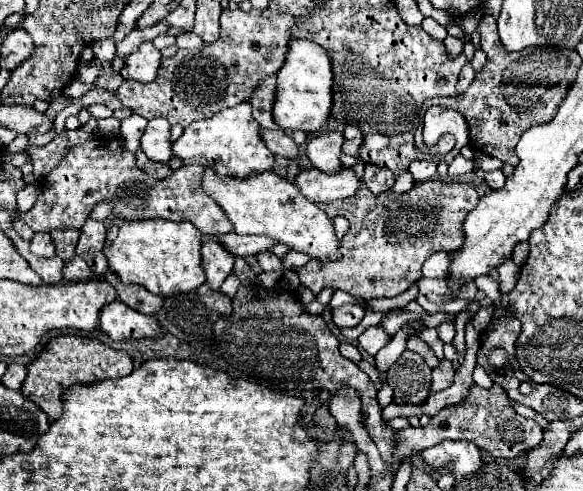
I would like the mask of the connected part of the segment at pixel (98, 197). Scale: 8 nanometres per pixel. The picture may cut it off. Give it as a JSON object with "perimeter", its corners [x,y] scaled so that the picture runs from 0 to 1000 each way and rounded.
{"perimeter":[[[160,279],[160,283],[153,283],[153,287],[146,287],[146,291],[139,291],[139,295],[129,295],[129,299],[122,299],[118,303],[118,312],[111,316],[111,324],[84,352],[84,356],[77,356],[77,365],[74,365],[74,385],[70,385],[70,397],[63,401],[63,409],[60,409],[60,418],[46,430],[46,434],[36,434],[36,446],[57,466],[57,470],[105,470],[105,466],[139,466],[139,458],[146,458],[146,450],[149,450],[149,442],[153,442],[153,434],[170,418],[170,413],[177,413],[177,409],[190,409],[190,418],[194,418],[194,438],[197,442],[204,442],[204,446],[211,446],[211,450],[245,450],[245,446],[269,446],[269,442],[276,442],[276,446],[293,446],[293,450],[328,450],[348,479],[358,479],[358,483],[376,483],[376,479],[383,479],[383,475],[393,475],[393,470],[400,470],[400,462],[393,458],[393,446],[383,438],[383,430],[379,430],[379,422],[358,401],[358,397],[352,397],[348,393],[348,385],[345,385],[345,356],[348,356],[348,336],[314,336],[314,340],[307,340],[307,344],[300,344],[290,360],[283,360],[283,365],[262,365],[262,360],[256,360],[245,344],[238,344],[235,336],[232,336],[232,316],[214,299],[214,287],[208,283],[208,279]]]}

